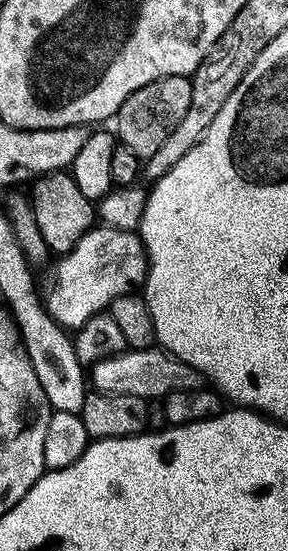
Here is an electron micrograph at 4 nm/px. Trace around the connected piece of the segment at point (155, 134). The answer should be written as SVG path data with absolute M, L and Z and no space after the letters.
M160 77L147 83L147 87L139 87L139 91L135 91L117 108L115 136L118 142L135 151L139 158L150 157L151 151L162 143L161 139L168 137L169 127L175 127L175 121L187 115L187 103L191 103L192 93L192 87L187 87L189 80L189 77Z

